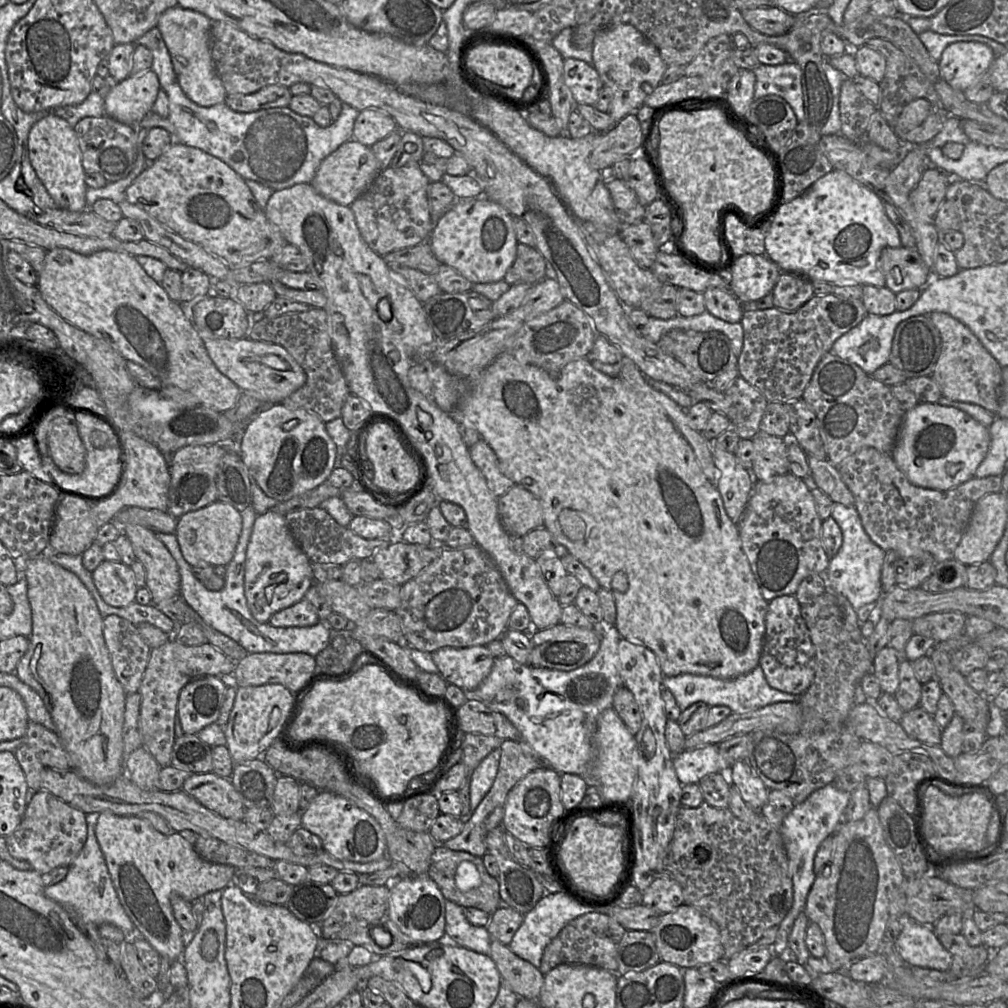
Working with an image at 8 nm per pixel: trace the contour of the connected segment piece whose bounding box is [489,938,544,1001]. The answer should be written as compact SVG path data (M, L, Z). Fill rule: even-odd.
M495 938L491 939L489 956L510 989L519 997L538 1000L544 985L544 975L539 968L517 956Z

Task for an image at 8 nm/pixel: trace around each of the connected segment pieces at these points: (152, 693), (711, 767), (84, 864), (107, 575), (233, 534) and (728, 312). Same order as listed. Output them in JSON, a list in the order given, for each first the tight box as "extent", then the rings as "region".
[{"extent":[139,639,236,767],"region":[[[175,639],[150,651],[147,667],[139,687],[139,732],[143,747],[146,747],[161,767],[171,765],[173,746],[176,740],[175,718],[182,688],[195,678],[206,675],[230,678],[236,662],[220,650],[205,642],[196,646],[184,646]]]},{"extent":[673,745,730,785],"region":[[[706,745],[703,747],[684,750],[673,757],[673,765],[677,777],[682,785],[699,783],[700,780],[712,773],[727,773],[730,766],[719,754],[717,745]]]},{"extent":[44,812,140,941],"region":[[[99,812],[86,813],[87,839],[82,850],[69,865],[66,877],[58,883],[45,886],[44,892],[47,897],[63,905],[71,915],[78,917],[83,923],[97,926],[104,923],[113,924],[125,934],[125,941],[135,939],[140,937],[139,932],[119,900],[96,838],[95,827],[98,818]]]},{"extent":[91,560,138,607],"region":[[[103,560],[91,575],[106,604],[125,607],[135,601],[138,587],[130,566],[120,561]]]},{"extent":[174,501,241,566],"region":[[[215,501],[177,518],[174,534],[181,553],[190,566],[226,566],[233,558],[241,529],[241,512],[230,504]]]},{"extent":[703,288,743,323],"region":[[[709,288],[703,292],[705,308],[713,316],[730,323],[740,323],[743,304],[730,290]]]}]

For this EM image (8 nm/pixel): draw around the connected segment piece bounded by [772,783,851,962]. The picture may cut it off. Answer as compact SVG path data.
M833 783L814 791L804 802L798 803L784 818L780 832L784 838L785 849L789 860L789 871L793 882L794 901L792 908L781 922L775 943L774 954L783 957L784 961L796 961L795 954L788 946L788 938L797 915L804 911L806 900L815 881L814 858L821 842L834 835L841 825L841 815L847 807L851 793L838 789Z

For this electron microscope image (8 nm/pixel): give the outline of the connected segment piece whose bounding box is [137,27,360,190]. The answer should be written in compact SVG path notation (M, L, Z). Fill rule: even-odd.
M153 27L137 39L137 44L151 50L153 55L151 70L156 73L160 89L168 97L167 118L175 127L174 140L219 158L244 179L273 190L299 183L310 184L322 161L353 138L354 123L360 111L344 103L339 117L328 127L320 127L311 117L300 115L288 107L242 113L233 111L225 103L199 106L182 91L160 30Z

